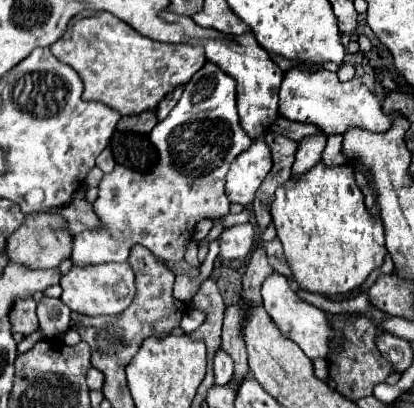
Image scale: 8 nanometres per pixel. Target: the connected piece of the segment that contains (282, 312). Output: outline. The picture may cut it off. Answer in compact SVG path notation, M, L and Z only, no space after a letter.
M272 273L270 277L266 277L266 281L262 283L262 305L266 309L266 313L272 317L274 325L280 329L280 333L288 339L292 339L302 351L306 357L310 359L316 359L316 357L322 357L326 359L326 353L330 353L330 339L336 339L338 333L334 333L334 329L330 327L328 323L328 317L322 309L302 301L288 285L288 279L280 273Z

